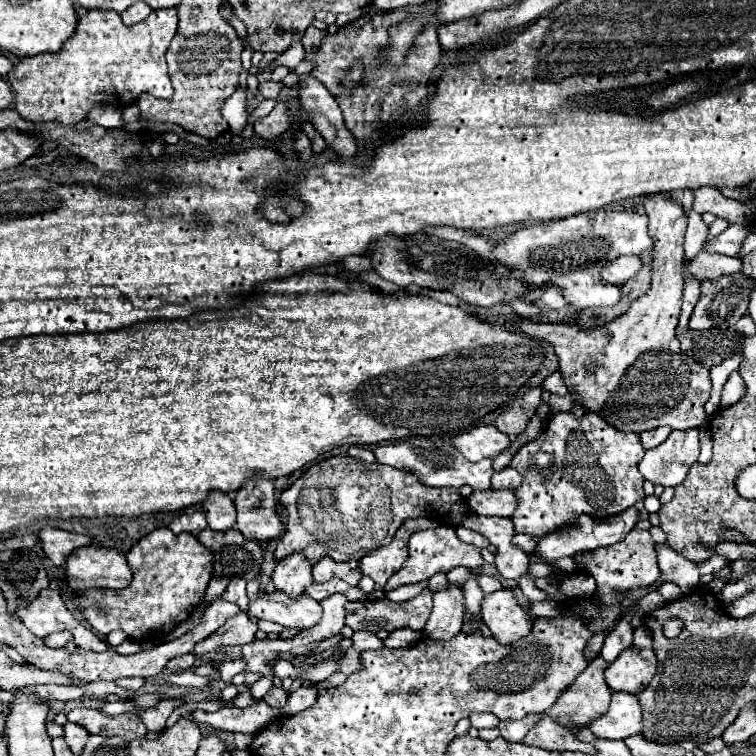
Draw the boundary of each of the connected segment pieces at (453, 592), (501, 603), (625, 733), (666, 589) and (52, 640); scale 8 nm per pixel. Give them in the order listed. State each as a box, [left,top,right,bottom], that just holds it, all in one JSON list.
[[424,583,463,641],[481,589,533,645],[589,693,643,739],[659,583,683,601],[45,631,75,651]]

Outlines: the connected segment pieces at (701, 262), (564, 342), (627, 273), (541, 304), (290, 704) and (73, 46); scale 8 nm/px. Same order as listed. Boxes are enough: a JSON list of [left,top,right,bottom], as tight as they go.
[[687,249,743,281],[517,193,711,433],[603,255,641,287],[535,287,567,311],[281,685,317,715],[7,7,177,125]]

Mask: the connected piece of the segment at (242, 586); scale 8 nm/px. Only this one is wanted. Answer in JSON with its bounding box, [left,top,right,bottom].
[223,579,250,612]

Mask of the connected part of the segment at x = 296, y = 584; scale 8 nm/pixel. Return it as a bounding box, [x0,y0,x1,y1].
[271,553,313,599]

